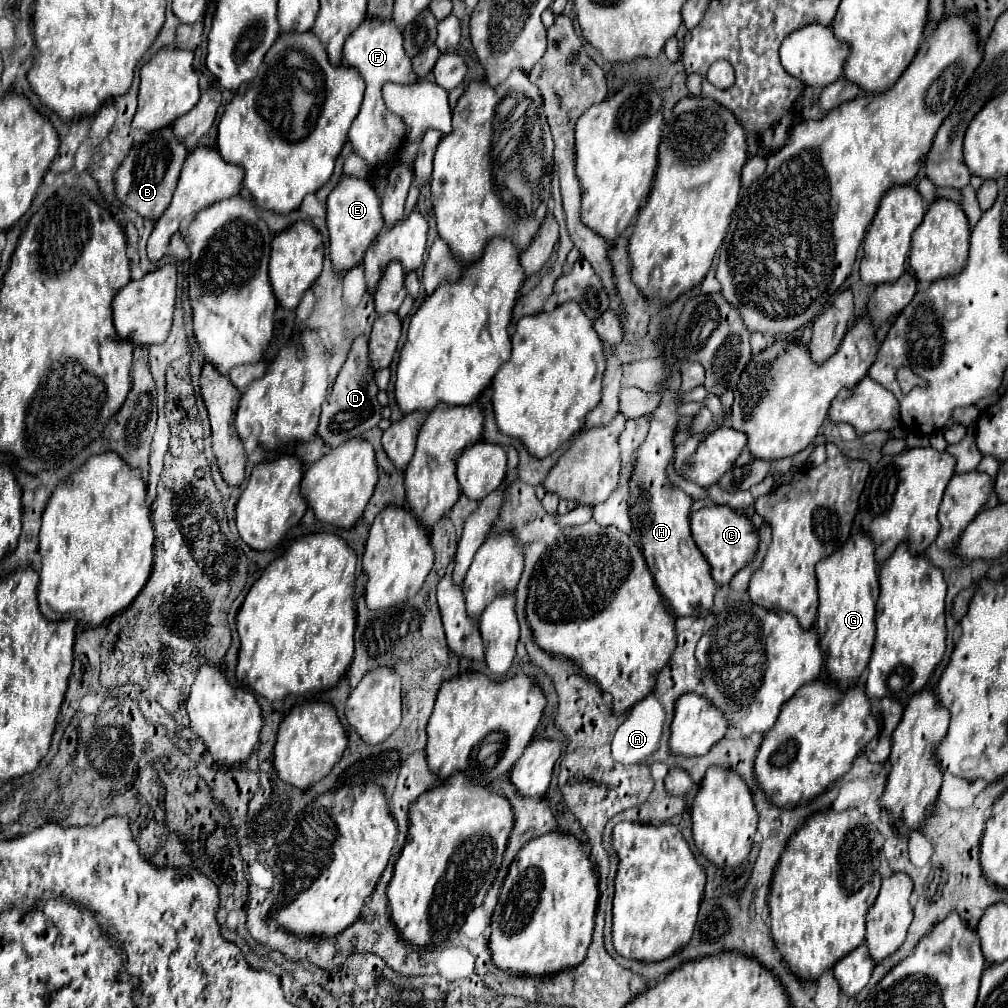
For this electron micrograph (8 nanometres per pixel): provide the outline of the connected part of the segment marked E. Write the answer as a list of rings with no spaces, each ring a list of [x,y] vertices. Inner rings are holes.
[[[343,174],[326,203],[331,262],[335,270],[349,270],[363,260],[365,250],[371,246],[371,242],[377,238],[385,224],[381,216],[381,198],[369,180]]]

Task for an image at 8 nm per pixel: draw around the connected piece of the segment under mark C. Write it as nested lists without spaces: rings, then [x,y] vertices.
[[[713,504],[713,506],[705,506],[697,510],[691,516],[691,534],[697,548],[701,550],[701,554],[707,558],[709,566],[713,568],[711,576],[715,584],[719,586],[727,586],[739,570],[743,570],[755,560],[757,546],[759,546],[759,530],[751,524],[747,516],[737,514],[729,506]]]

